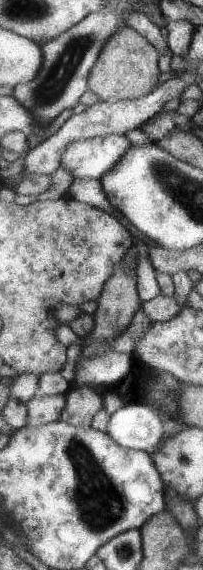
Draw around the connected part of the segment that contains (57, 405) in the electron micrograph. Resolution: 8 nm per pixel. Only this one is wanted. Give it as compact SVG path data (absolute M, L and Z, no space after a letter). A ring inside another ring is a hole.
M37 394L28 402L28 424L38 427L57 422L66 406L67 394Z

